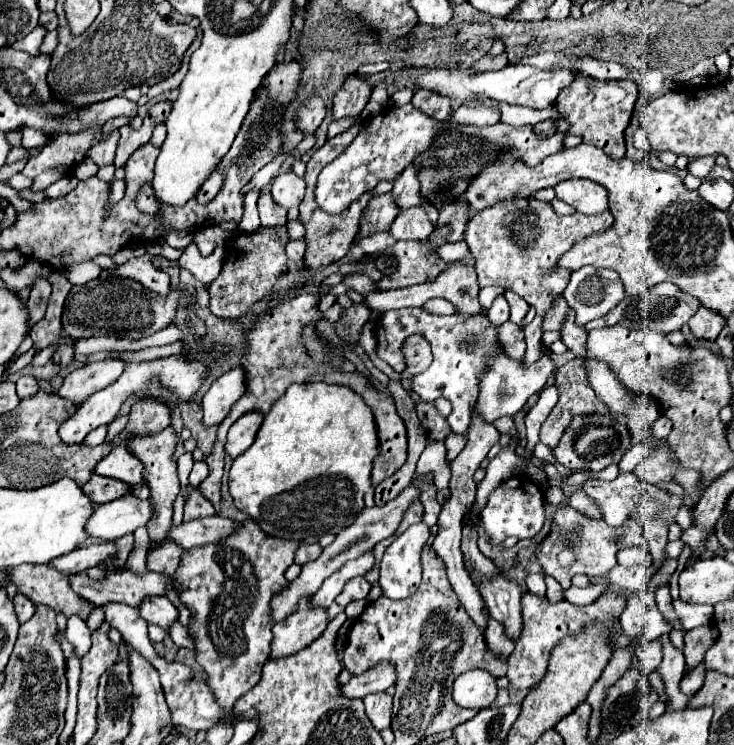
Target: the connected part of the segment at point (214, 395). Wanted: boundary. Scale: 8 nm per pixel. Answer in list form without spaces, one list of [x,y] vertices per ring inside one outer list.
[[[232,367],[228,373],[214,379],[212,387],[206,391],[206,395],[202,399],[204,425],[218,425],[228,415],[230,407],[246,391],[244,379],[245,374],[242,373],[242,367]]]

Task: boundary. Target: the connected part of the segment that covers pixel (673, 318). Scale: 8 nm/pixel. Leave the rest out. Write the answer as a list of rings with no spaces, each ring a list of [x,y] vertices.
[[[658,283],[652,289],[648,289],[642,295],[636,297],[624,297],[612,311],[608,311],[606,315],[602,315],[600,319],[594,319],[590,323],[586,323],[586,331],[596,329],[596,327],[610,327],[610,325],[622,325],[622,327],[632,327],[632,329],[656,329],[662,331],[664,335],[668,335],[672,329],[680,329],[684,323],[688,323],[688,319],[696,313],[696,309],[700,307],[700,301],[684,291],[680,291],[674,283]]]

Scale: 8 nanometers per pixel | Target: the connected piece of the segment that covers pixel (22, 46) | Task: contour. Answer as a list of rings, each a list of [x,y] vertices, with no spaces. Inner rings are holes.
[[[38,25],[30,35],[26,35],[22,41],[16,41],[12,47],[14,49],[20,49],[20,51],[26,51],[30,55],[38,55],[40,53],[38,49],[40,49],[40,43],[42,43],[44,35],[46,35],[46,29]]]

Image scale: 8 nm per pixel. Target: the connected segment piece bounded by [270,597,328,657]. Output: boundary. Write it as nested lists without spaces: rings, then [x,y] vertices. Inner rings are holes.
[[[302,597],[296,611],[274,625],[270,657],[286,657],[298,653],[300,649],[316,641],[326,629],[326,625],[328,611],[324,607],[312,607],[310,597]]]

